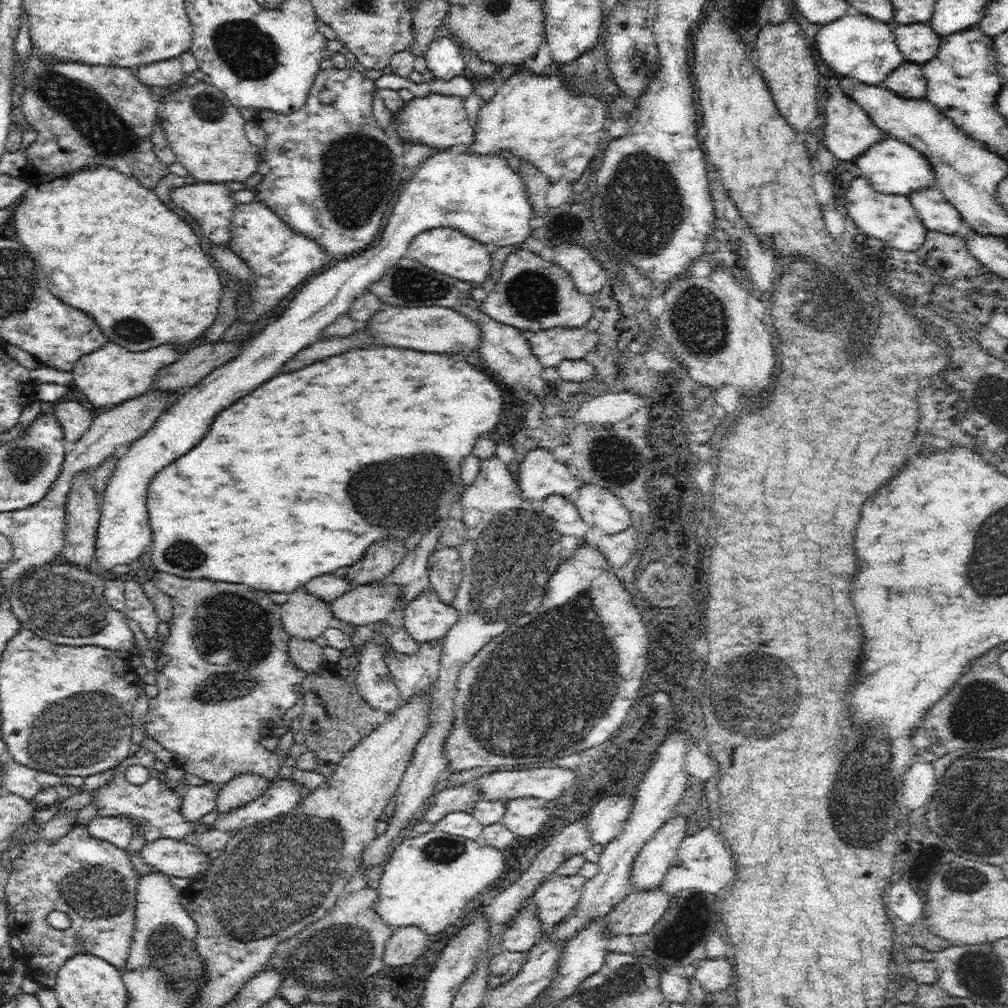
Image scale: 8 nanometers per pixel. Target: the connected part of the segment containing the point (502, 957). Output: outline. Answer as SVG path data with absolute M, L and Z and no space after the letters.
M500 950L496 955L491 956L488 964L488 990L508 982L514 978L524 963L528 961L526 951Z

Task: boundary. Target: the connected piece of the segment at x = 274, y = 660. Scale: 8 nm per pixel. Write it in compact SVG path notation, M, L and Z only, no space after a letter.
M154 572L151 578L154 584L164 594L170 596L172 603L172 620L168 622L169 636L164 640L162 648L156 652L153 651L154 660L158 660L161 654L166 654L170 658L167 665L157 673L158 696L149 700L149 712L144 718L144 726L146 736L150 736L159 742L166 750L172 752L174 764L188 774L204 778L208 783L219 784L220 786L227 784L237 774L252 772L261 774L268 778L271 782L277 774L277 770L282 766L283 759L279 758L273 751L265 749L260 745L260 740L264 737L273 735L276 730L285 721L285 713L296 704L297 700L305 696L303 692L304 678L308 676L305 671L299 670L291 661L288 651L288 642L291 639L286 632L281 621L281 604L275 603L270 596L262 590L254 590L246 584L232 584L232 582L216 582L216 580L192 580L192 578L180 578L174 574L166 574L166 572Z

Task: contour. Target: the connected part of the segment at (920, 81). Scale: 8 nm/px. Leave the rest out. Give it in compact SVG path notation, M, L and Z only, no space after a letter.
M920 63L902 64L888 76L888 80L883 84L898 96L907 99L925 98L927 91L926 77Z

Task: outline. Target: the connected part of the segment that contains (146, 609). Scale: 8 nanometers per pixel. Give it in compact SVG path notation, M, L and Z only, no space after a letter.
M134 580L124 582L126 593L126 606L123 614L138 622L147 638L154 638L158 624L161 620L156 615L154 605L145 595L142 585Z

